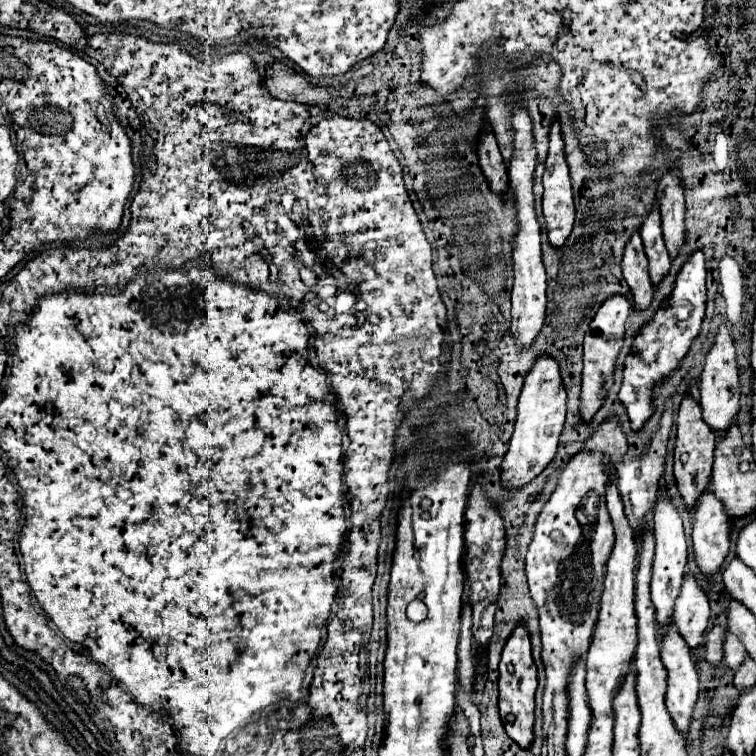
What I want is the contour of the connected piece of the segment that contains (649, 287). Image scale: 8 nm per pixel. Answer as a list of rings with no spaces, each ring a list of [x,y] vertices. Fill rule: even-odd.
[[[635,231],[631,235],[631,239],[625,243],[621,269],[623,269],[623,277],[629,285],[629,289],[633,293],[633,301],[635,301],[637,309],[645,309],[653,297],[653,283],[649,279],[647,265],[649,265],[649,259],[645,255],[641,235],[639,235],[639,231]]]

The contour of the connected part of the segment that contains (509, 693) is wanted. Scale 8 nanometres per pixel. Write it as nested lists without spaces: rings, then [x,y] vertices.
[[[519,621],[507,639],[501,663],[499,663],[499,711],[501,721],[513,741],[521,747],[529,747],[533,741],[533,721],[535,721],[535,689],[537,689],[537,667],[531,657],[531,637],[525,623]]]

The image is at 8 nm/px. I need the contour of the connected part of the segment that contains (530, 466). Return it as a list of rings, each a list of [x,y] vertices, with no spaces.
[[[541,353],[525,377],[523,391],[517,403],[515,431],[509,441],[509,451],[503,461],[501,479],[507,487],[517,487],[539,475],[555,457],[559,435],[565,423],[565,389],[559,375],[559,365],[549,353]]]

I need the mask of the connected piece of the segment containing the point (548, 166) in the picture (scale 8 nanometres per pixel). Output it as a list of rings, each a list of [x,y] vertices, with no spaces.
[[[555,117],[551,121],[551,131],[549,131],[549,155],[545,161],[545,173],[543,173],[543,217],[547,221],[547,229],[549,229],[549,243],[553,247],[561,247],[571,229],[573,229],[573,221],[575,221],[575,205],[573,205],[573,189],[571,189],[571,177],[569,177],[569,165],[565,161],[565,151],[563,151],[563,135],[561,135],[561,123]]]

